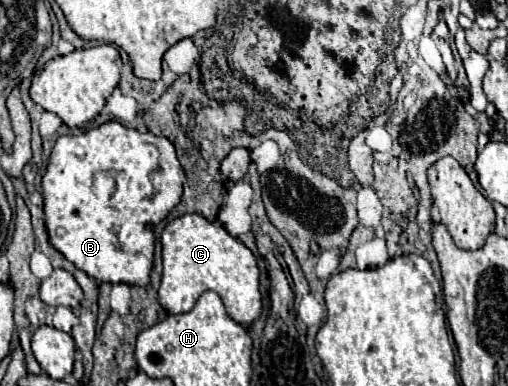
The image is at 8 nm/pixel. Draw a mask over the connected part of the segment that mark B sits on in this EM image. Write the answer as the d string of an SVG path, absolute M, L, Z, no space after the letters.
M110 120L78 136L60 136L52 148L46 174L42 176L44 216L50 242L74 262L76 268L84 270L98 282L146 286L150 282L154 256L154 226L160 224L180 202L184 178L174 146L166 136L138 132L122 126L118 120Z

